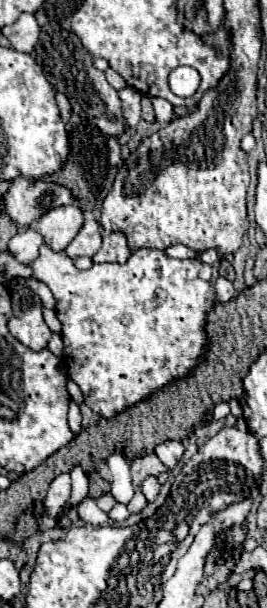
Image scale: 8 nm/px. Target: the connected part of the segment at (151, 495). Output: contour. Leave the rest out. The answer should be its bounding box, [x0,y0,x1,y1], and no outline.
[140,477,160,499]

